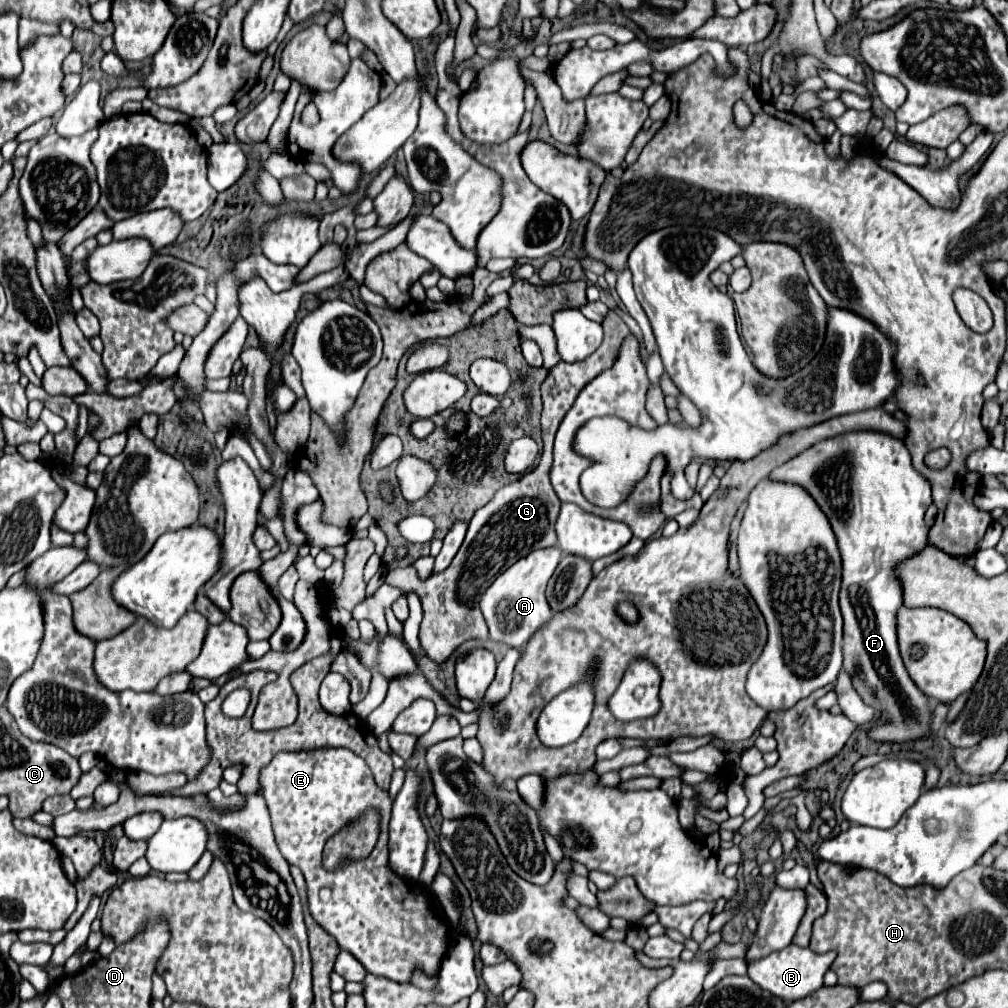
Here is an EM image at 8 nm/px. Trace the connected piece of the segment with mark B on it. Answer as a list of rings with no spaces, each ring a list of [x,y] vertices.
[[[790,944],[784,950],[776,950],[774,954],[768,954],[756,962],[750,962],[748,964],[748,976],[762,990],[766,990],[766,992],[774,994],[776,998],[784,1000],[786,1004],[790,1004],[790,1002],[806,998],[808,994],[822,988],[824,974],[832,962],[834,962],[834,952],[820,956],[820,954],[810,952],[808,948],[800,948],[800,946]]]

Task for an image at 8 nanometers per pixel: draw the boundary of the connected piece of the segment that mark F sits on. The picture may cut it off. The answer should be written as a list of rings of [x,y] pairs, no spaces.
[[[854,430],[822,440],[786,464],[778,466],[770,478],[794,482],[810,490],[812,498],[830,518],[838,538],[842,552],[840,608],[844,616],[844,670],[852,676],[854,690],[862,696],[862,700],[874,708],[884,710],[886,716],[880,720],[880,726],[870,732],[870,736],[880,742],[906,742],[928,736],[932,718],[930,702],[906,674],[896,644],[896,612],[902,606],[902,588],[894,576],[894,566],[928,546],[928,526],[924,524],[924,512],[932,504],[930,482],[926,482],[926,478],[914,470],[910,452],[900,438],[876,430]]]

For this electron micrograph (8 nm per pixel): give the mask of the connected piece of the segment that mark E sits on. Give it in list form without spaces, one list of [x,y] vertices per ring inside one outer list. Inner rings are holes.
[[[316,748],[316,750],[300,750],[300,752],[278,752],[268,766],[260,770],[260,792],[266,800],[272,818],[272,830],[276,844],[288,864],[296,864],[306,878],[308,884],[308,910],[312,918],[332,934],[342,950],[352,952],[364,968],[374,974],[382,976],[400,984],[408,984],[412,980],[414,970],[420,970],[426,976],[436,976],[440,972],[442,960],[450,946],[450,926],[442,920],[440,912],[436,910],[434,896],[428,888],[420,882],[410,882],[400,878],[388,862],[388,822],[392,812],[392,798],[386,790],[380,790],[372,778],[368,764],[348,748]],[[368,806],[376,806],[382,812],[382,830],[378,844],[370,852],[370,856],[362,860],[344,862],[337,870],[326,870],[322,866],[322,850],[326,840],[338,832],[344,822],[352,822],[358,818]],[[330,888],[330,900],[322,900],[320,892]]]

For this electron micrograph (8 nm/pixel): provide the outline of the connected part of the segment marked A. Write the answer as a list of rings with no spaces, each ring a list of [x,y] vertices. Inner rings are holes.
[[[558,548],[550,550],[534,550],[528,556],[520,558],[516,564],[512,564],[506,572],[502,572],[482,594],[480,608],[486,618],[490,640],[502,642],[510,648],[524,648],[526,642],[532,638],[534,632],[544,628],[548,620],[552,618],[552,610],[546,602],[546,582],[554,574],[558,562],[560,562]]]

